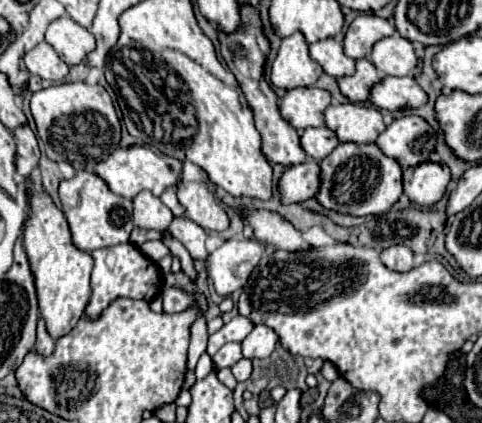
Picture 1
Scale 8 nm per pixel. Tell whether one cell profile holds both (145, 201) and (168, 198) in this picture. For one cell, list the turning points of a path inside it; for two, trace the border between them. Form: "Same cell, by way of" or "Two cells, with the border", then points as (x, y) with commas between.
Two cells, with the border (159, 197), (159, 200), (161, 200), (161, 202), (163, 202), (163, 204), (165, 204), (165, 206), (169, 208), (169, 210), (171, 210), (174, 217)

